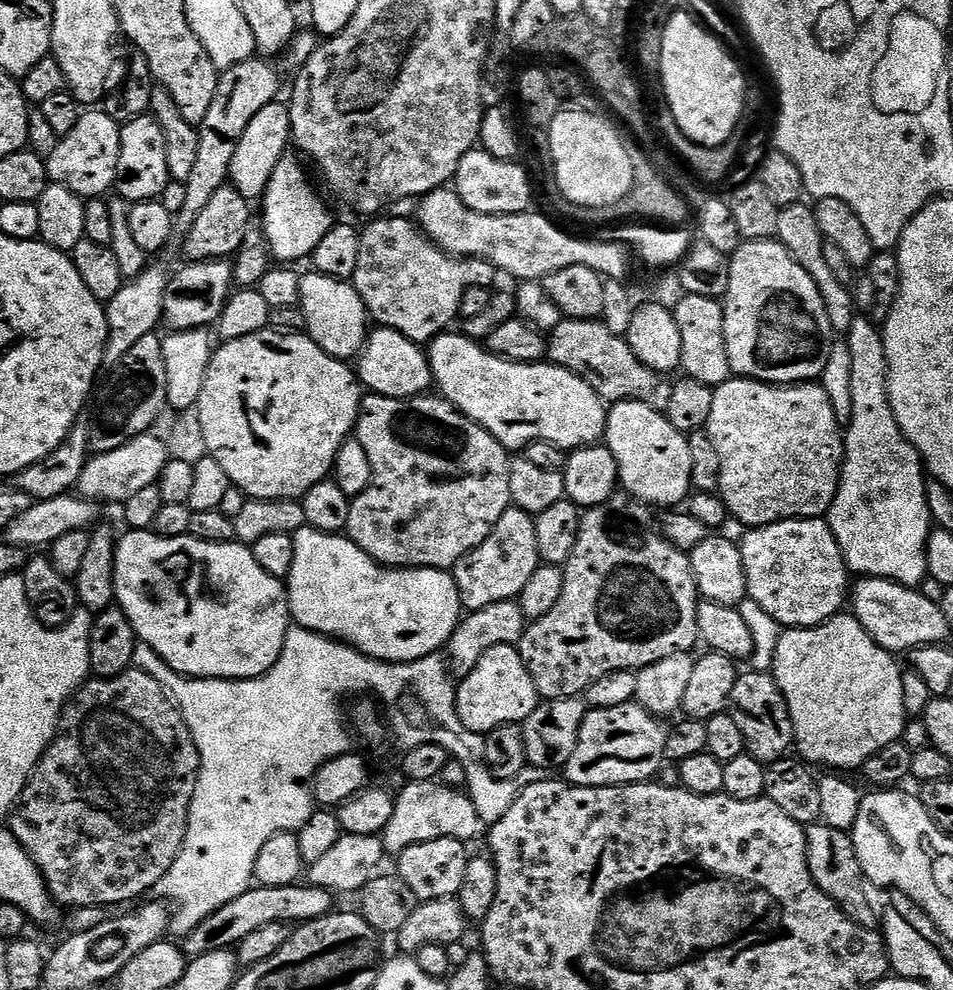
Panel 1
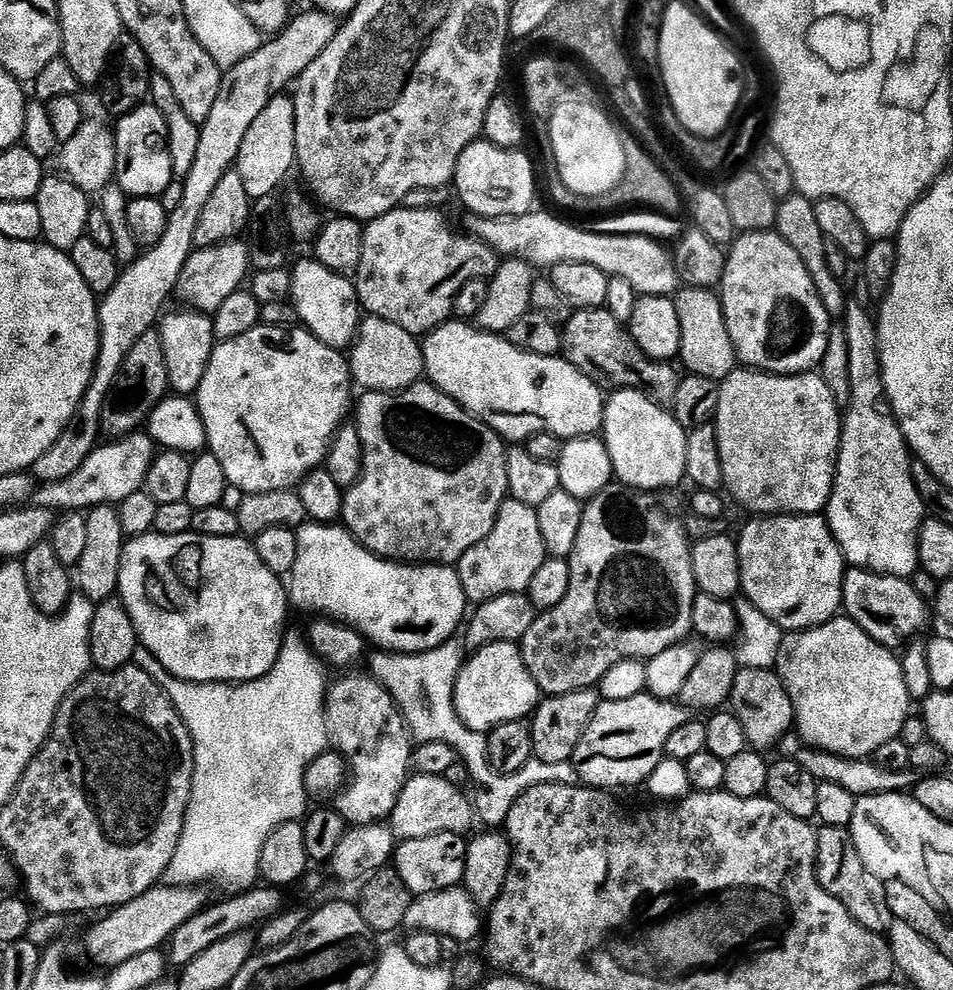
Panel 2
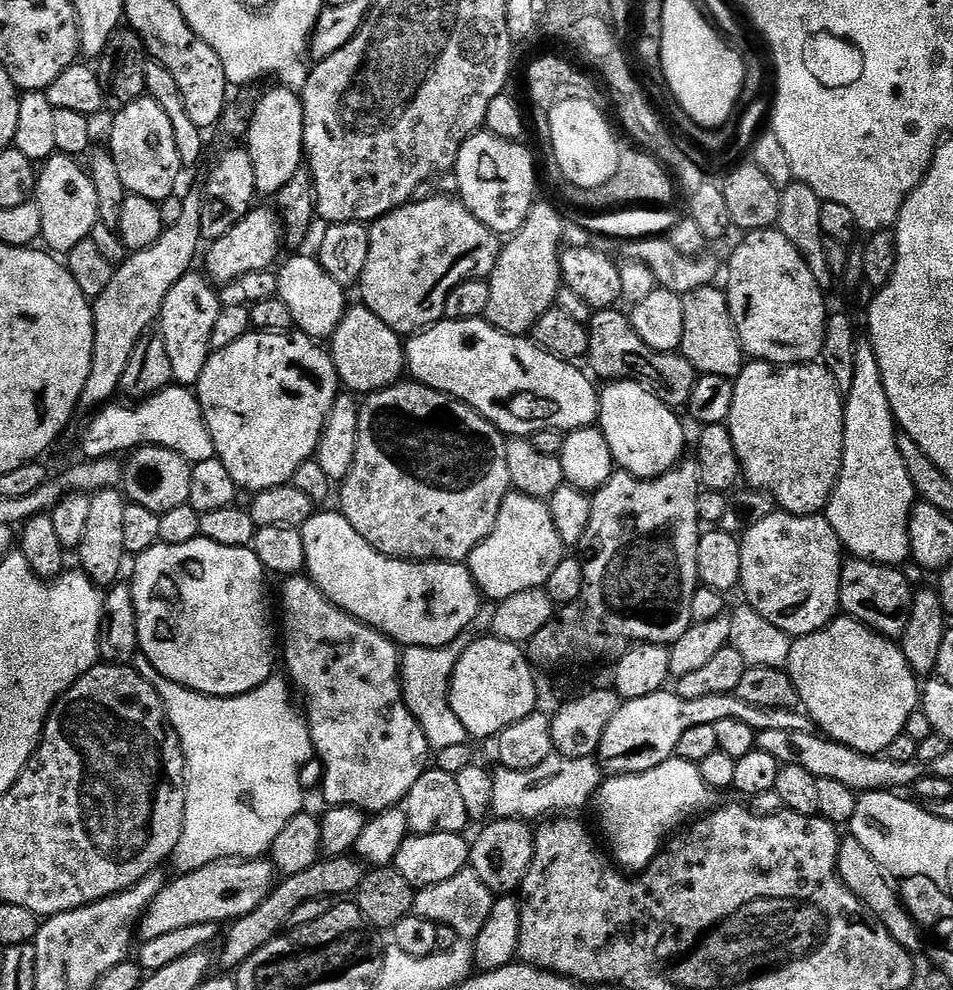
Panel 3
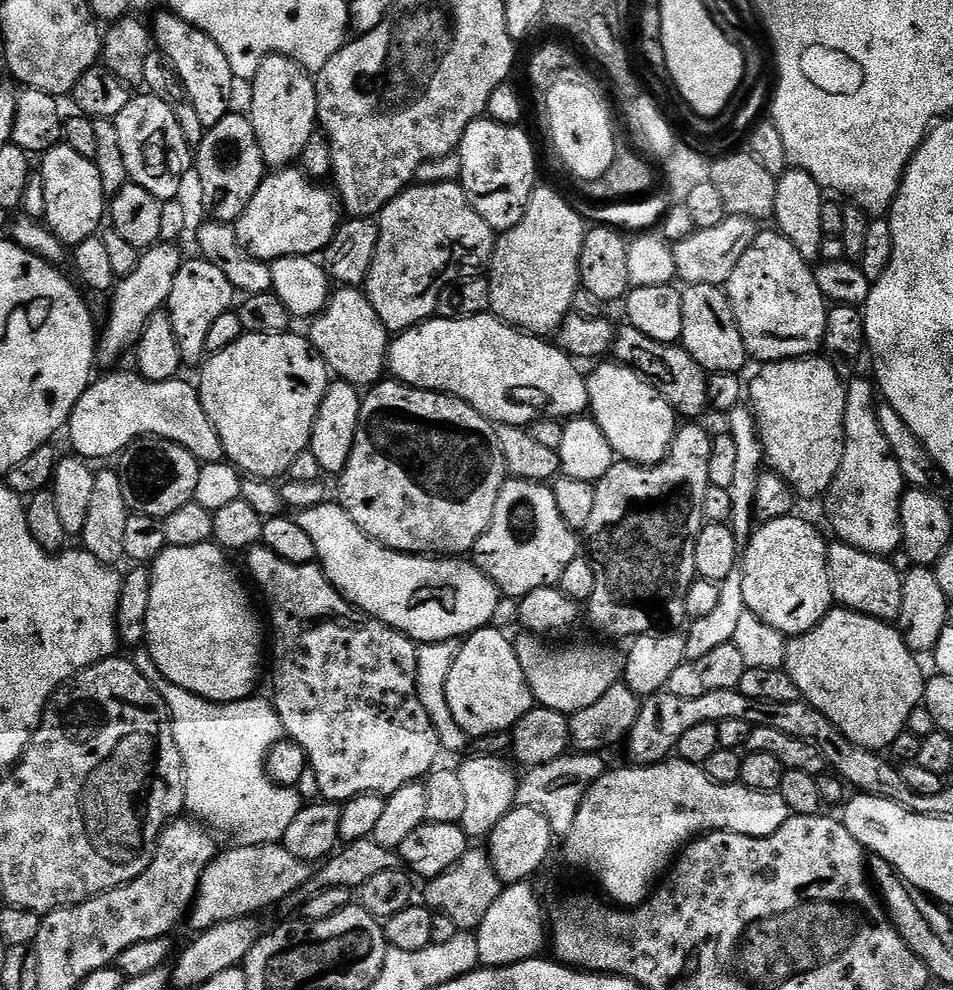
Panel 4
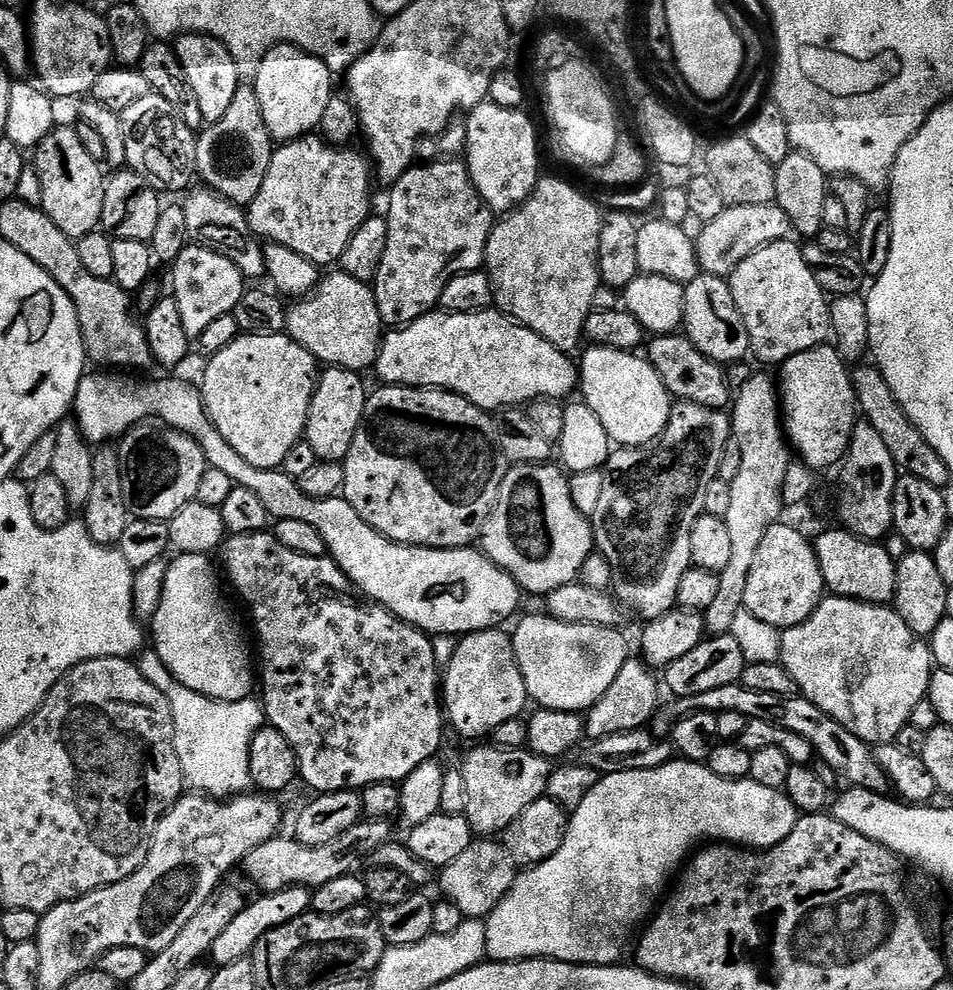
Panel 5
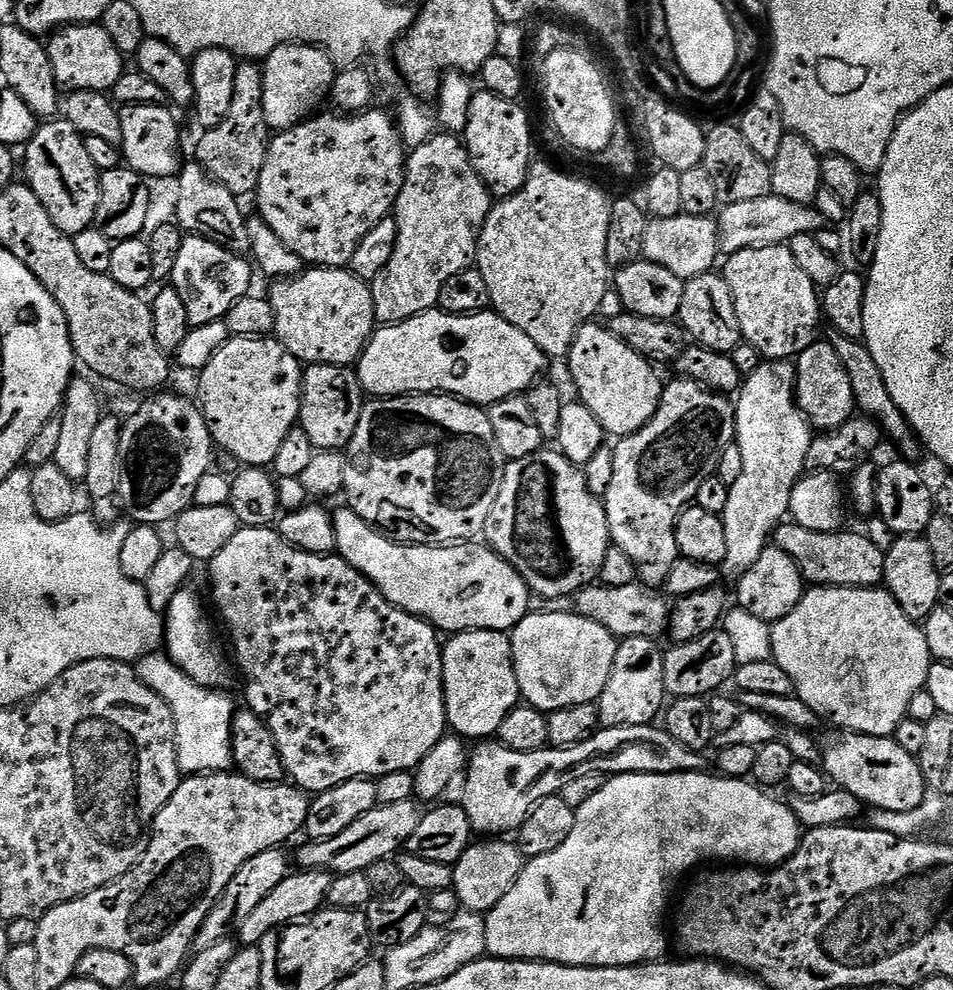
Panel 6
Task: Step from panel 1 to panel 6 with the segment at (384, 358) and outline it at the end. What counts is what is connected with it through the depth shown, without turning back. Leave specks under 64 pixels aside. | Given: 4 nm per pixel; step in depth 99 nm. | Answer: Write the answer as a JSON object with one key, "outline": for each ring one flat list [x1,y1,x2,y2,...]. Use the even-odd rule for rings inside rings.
{"outline":[[312,266,291,278,280,278,270,291,276,315,275,339,294,354,294,358,309,364,352,366,378,327,374,314,371,287,358,279,348,268]]}

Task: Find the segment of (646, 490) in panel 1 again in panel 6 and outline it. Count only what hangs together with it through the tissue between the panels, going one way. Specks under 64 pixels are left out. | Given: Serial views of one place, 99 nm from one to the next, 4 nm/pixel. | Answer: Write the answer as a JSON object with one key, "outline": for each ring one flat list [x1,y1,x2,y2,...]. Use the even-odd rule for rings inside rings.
{"outline":[[589,322,578,330,574,346,568,351,566,363,576,383,579,403,584,404,604,428,609,437,629,436,654,414,660,405,662,380,656,377,657,369,644,356,639,356,622,338,618,338,603,323]]}

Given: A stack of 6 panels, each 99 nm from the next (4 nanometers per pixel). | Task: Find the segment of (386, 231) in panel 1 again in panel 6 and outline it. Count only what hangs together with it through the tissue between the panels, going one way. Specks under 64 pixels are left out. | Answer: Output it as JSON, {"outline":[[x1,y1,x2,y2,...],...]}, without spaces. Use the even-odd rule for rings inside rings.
{"outline":[[439,134,431,135,426,142,422,142,417,149,409,151,406,156,402,190,398,194,394,209,394,215,398,222,398,246,394,246,394,255,390,257,390,263,386,266,386,270,382,270,382,274,378,274,378,278,371,281,370,284,372,297,374,298,374,314,381,325,397,324,403,320,409,320,423,312,433,311,433,309,439,305,442,286,446,286,447,280,454,278,454,274,458,274,462,270,473,267,476,258,476,247,480,241,480,235,482,234,482,226,486,222,486,218,490,214,490,210,494,203,494,197,490,189,482,182,478,170,474,170,472,159,470,158,468,149,464,146,463,139,461,139,459,135,441,135,442,136,439,136]]}

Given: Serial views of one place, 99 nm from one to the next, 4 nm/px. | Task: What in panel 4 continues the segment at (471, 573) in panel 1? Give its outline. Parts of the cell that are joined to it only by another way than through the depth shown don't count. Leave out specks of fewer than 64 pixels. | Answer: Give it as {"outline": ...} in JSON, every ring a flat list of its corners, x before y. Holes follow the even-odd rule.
{"outline":[[505,479,502,490,498,494,498,503,494,505,494,518,490,518,490,526,478,538,470,553,471,563,476,565,486,578,490,578,505,597,522,598,539,588,550,588,559,585,566,566,574,562,581,551,582,544,577,533,562,519,558,510,558,502,554,502,554,494,547,483,539,484,533,480]]}

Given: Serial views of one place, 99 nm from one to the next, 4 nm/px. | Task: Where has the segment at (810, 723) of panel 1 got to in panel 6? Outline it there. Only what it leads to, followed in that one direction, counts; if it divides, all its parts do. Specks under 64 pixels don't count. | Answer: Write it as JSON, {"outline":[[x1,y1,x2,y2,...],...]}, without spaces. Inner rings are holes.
{"outline":[[880,586,874,588,809,587,805,591,804,597,798,602,798,606,794,606,794,610,790,610,790,614,786,614,786,618,772,624,772,659,778,666,782,666,782,670,786,670,786,674,790,674,790,682,794,682,796,687,794,695,802,702,806,702,806,706,810,706,810,710,814,710,817,717,824,719,825,716,826,719,833,720,840,730,861,732,871,736,892,736,902,721,908,719,910,701,913,700,914,694,924,691,928,671,934,663,923,627,917,621,911,620,906,614,906,610,902,610,902,606,898,606,894,597]]}

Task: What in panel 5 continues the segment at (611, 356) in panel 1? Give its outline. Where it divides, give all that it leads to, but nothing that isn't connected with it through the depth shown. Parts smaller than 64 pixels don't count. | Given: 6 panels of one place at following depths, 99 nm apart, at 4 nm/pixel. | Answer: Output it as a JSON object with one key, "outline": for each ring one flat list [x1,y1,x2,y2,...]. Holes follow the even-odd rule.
{"outline":[[683,334,653,335,647,341,647,348,646,359,648,363,662,378,666,390,677,401,685,404,697,404,706,408,719,408,721,410,729,407,730,389,725,369,710,358,706,358,706,354,702,354,694,346,694,342,688,340,687,336]]}

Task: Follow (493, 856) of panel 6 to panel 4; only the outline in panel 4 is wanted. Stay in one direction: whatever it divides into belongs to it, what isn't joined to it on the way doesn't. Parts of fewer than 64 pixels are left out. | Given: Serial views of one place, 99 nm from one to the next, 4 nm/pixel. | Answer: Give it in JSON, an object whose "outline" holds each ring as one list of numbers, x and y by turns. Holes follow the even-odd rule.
{"outline":[[476,846,469,847,468,852,462,854,462,858,458,858,458,862,454,862,454,866,450,866,450,870,446,870,446,874,438,874,432,880,427,881,423,887,423,903,431,908,433,913,441,912,446,914,446,918,451,918,454,926,458,926,462,930,479,928,482,918,486,918,486,913,490,910,490,906,494,906,494,902,498,902,502,891,500,879,490,862,487,851,483,847,476,848]]}

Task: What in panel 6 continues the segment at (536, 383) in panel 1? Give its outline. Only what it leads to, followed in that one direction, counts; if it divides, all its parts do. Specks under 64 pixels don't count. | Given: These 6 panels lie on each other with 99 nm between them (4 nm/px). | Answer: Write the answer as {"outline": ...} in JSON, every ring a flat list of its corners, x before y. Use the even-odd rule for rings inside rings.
{"outline":[[433,310,423,312,397,324,385,324,373,332,364,353,358,361,358,375,365,393,372,398,414,396,417,394,447,394,470,404,487,406,507,396,527,393,541,379,544,368,544,351,518,326,506,322,494,310,475,312,469,316,455,316,449,312]]}

